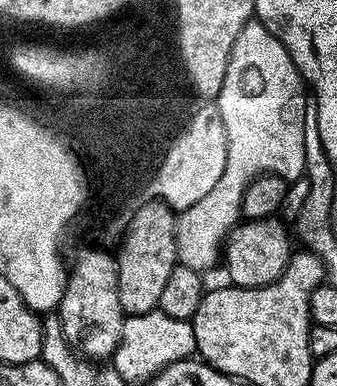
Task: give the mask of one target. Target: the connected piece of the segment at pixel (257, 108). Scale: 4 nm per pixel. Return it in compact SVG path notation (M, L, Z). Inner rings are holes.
M253 21L248 23L242 33L238 33L238 41L234 41L234 49L230 49L230 65L226 65L226 81L222 81L222 89L220 95L215 100L218 109L221 110L222 122L225 125L226 131L226 165L222 171L221 179L214 185L213 191L208 195L206 202L202 202L187 212L186 217L192 224L188 227L188 239L186 235L186 243L192 246L192 251L204 263L212 263L216 259L216 250L220 247L220 238L231 229L236 223L236 218L242 215L242 200L248 186L252 180L260 175L277 175L289 181L295 181L305 178L304 166L306 165L306 133L304 132L304 114L306 113L306 105L310 101L306 94L306 84L300 71L294 65L294 61L290 57L290 53L286 49L286 45L282 45L282 41L278 41L278 37L274 37L274 33L267 31L260 22Z

